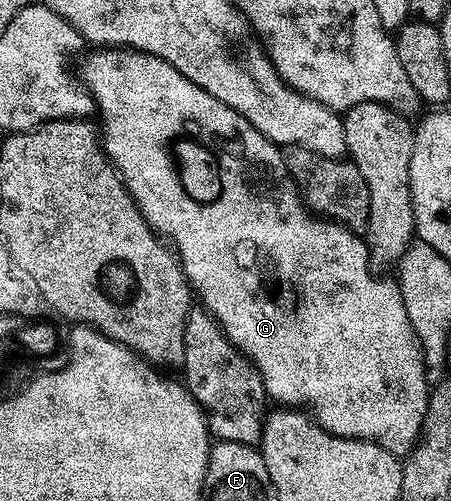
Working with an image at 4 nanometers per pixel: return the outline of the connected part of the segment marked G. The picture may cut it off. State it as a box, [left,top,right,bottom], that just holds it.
[82,50,430,457]

